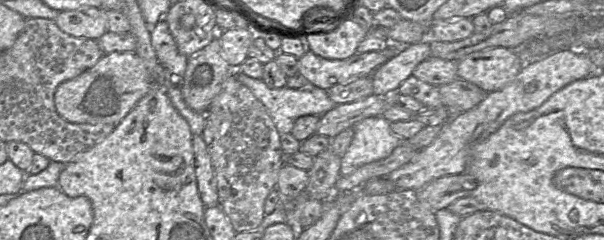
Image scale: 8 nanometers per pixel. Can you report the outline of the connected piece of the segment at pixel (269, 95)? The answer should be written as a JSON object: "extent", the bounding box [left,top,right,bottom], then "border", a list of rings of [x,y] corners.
{"extent":[235,71,336,135],"border":[[[235,71],[235,76],[265,106],[280,135],[290,133],[298,118],[306,115],[320,117],[336,106],[327,91],[318,87],[270,88],[262,79],[243,72]]]}

